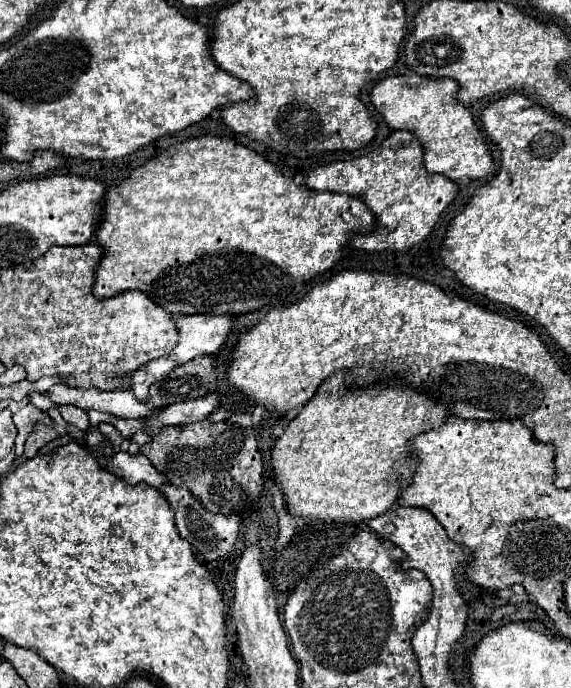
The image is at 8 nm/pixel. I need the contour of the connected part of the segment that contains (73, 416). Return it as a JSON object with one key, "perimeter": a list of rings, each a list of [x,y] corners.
{"perimeter":[[[59,405],[59,411],[61,411],[61,417],[67,421],[67,423],[73,423],[77,429],[85,431],[89,425],[87,425],[87,413],[79,407],[71,407],[71,405]]]}

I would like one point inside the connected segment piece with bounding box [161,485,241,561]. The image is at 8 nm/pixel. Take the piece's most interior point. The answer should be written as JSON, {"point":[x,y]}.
{"point":[213,536]}

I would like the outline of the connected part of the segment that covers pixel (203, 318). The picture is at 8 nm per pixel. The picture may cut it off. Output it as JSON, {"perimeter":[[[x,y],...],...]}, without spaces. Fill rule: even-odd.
{"perimeter":[[[181,315],[175,321],[179,345],[171,357],[179,363],[187,363],[199,355],[219,353],[235,331],[235,321],[229,315]]]}

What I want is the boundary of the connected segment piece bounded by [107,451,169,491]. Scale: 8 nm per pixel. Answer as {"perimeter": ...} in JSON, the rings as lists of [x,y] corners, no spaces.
{"perimeter":[[[119,451],[113,455],[113,459],[107,461],[107,469],[113,471],[115,475],[123,477],[127,483],[147,483],[153,489],[161,491],[163,485],[169,483],[169,479],[159,473],[149,459],[145,459],[141,453],[139,455],[129,455],[125,451]]]}

